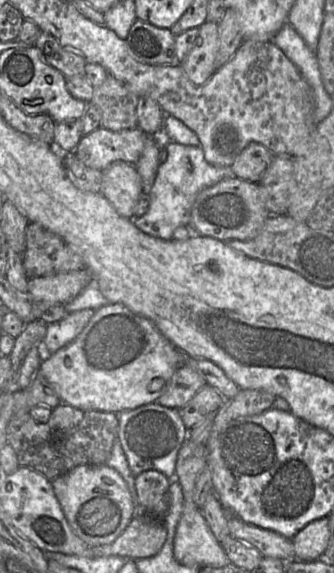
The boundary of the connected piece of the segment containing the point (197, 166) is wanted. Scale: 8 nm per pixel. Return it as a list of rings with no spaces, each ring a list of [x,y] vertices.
[[[164,117],[163,133],[169,142],[166,144],[167,159],[157,171],[154,184],[149,193],[148,211],[133,218],[133,224],[145,234],[171,240],[173,232],[180,226],[189,226],[191,212],[198,194],[218,182],[235,177],[230,167],[214,166],[205,160],[198,136],[179,119]]]

